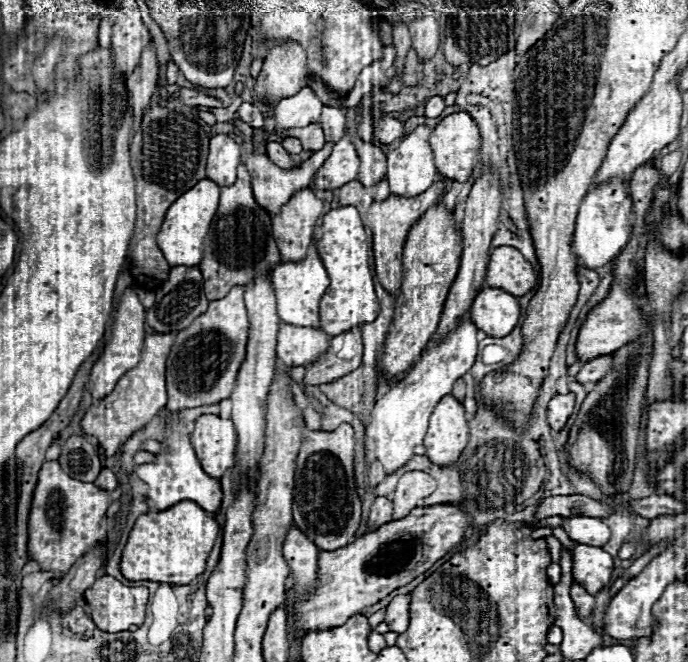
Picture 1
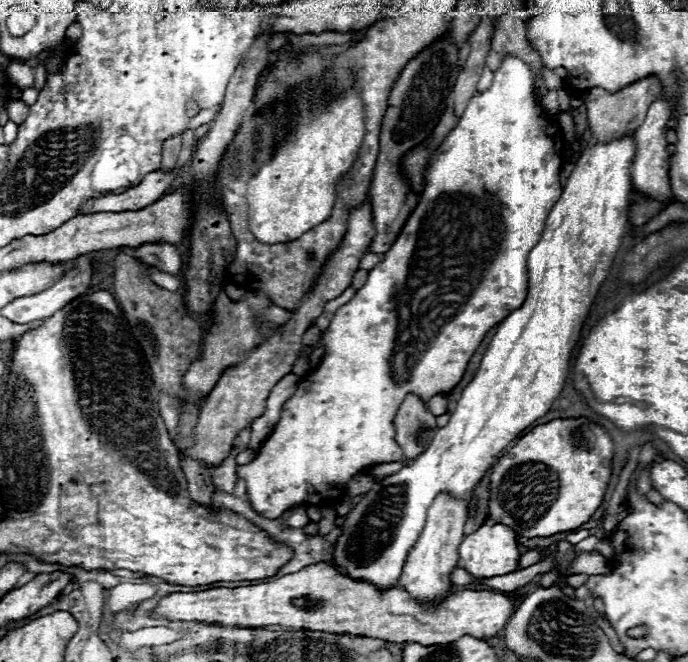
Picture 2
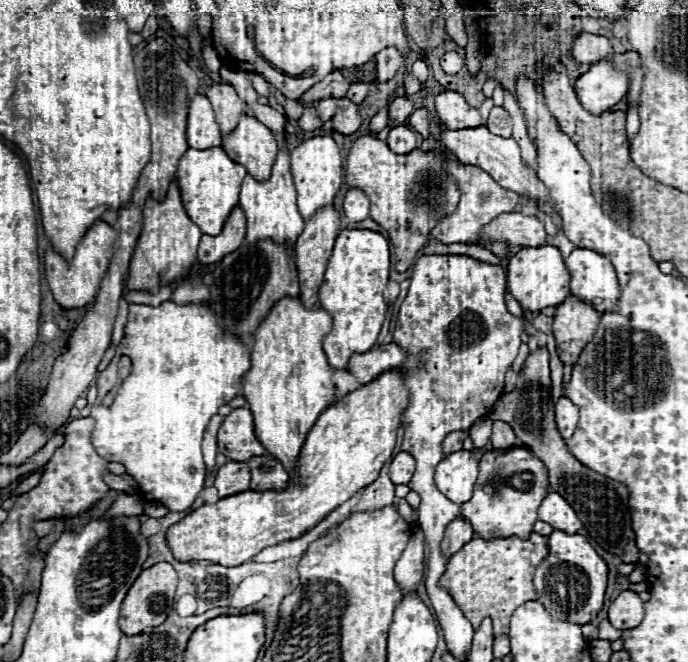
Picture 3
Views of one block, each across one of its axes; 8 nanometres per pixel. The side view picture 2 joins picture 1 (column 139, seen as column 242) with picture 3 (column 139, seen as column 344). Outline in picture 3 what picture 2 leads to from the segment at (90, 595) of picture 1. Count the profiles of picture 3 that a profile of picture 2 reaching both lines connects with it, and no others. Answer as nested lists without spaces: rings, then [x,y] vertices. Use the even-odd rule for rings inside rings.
[[[160,562],[160,564],[154,564],[152,568],[142,570],[142,574],[132,584],[130,592],[126,594],[126,598],[122,602],[122,610],[120,610],[122,632],[126,636],[136,636],[136,634],[142,634],[150,628],[156,628],[156,626],[164,624],[164,620],[168,618],[168,614],[172,610],[172,604],[174,604],[176,584],[178,584],[178,576],[168,562]]]

